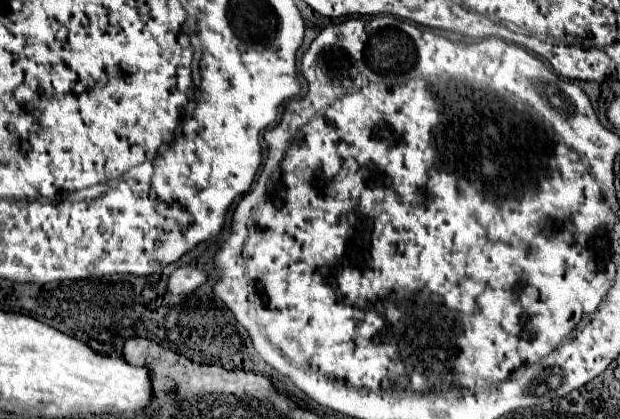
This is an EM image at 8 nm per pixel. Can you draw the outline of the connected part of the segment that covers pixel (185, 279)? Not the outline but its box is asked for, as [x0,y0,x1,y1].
[166,267,206,295]

